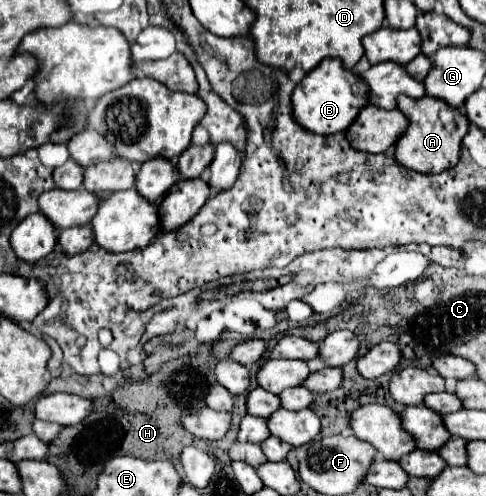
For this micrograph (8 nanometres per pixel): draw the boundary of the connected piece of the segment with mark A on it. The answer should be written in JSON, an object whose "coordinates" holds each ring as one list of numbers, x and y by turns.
{"coordinates":[[398,96,398,110,408,118,408,128,394,144,394,158,400,166,422,174,438,174,458,162,460,144,470,126,468,118,460,110,450,108,448,104,432,96,424,96,418,100]]}

